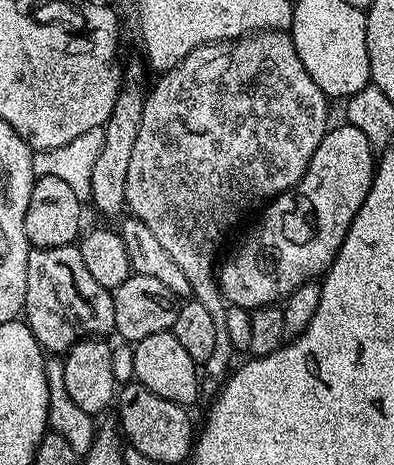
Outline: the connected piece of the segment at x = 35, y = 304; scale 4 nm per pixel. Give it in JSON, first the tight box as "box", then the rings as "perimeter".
{"box":[22,246,116,352],"perimeter":[[[79,246],[29,250],[22,315],[45,352],[68,352],[82,333],[88,337],[111,336],[116,330],[112,296],[113,292],[98,285],[98,281],[94,281],[94,276],[86,270]]]}

